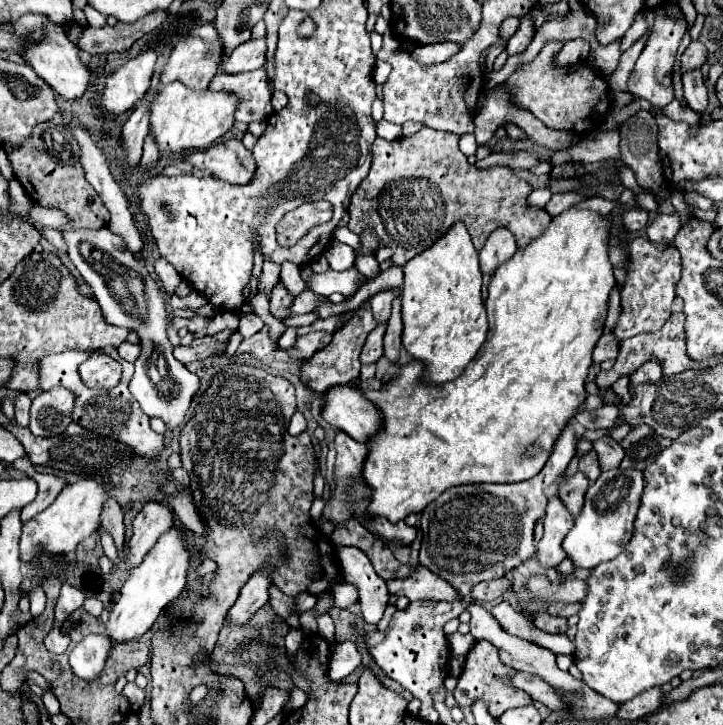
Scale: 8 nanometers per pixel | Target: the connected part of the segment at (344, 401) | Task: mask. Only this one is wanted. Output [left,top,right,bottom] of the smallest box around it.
[321,385,381,443]

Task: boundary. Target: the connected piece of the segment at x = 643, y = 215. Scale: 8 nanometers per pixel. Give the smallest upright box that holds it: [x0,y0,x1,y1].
[621,207,647,231]

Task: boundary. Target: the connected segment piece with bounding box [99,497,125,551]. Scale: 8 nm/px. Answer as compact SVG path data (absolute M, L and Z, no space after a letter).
M109 497L107 505L103 505L103 513L101 513L101 525L105 531L109 531L113 535L113 541L117 545L119 551L123 551L123 541L125 541L125 527L123 527L123 509L119 507L119 503Z

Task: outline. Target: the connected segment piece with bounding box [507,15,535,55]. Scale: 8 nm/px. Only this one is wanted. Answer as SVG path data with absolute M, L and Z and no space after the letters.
M527 15L527 17L521 17L521 25L519 25L517 33L515 33L515 35L509 39L509 43L507 43L507 53L509 53L509 55L515 55L515 53L525 51L525 47L531 43L533 35L535 35L533 21L529 19L529 15Z

